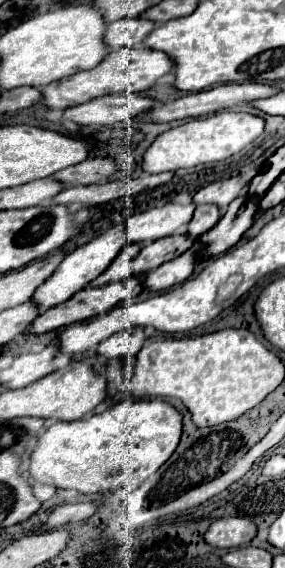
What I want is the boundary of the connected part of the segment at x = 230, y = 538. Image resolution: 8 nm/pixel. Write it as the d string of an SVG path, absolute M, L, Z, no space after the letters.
M222 517L210 525L204 539L212 547L232 549L250 543L256 537L256 531L258 527L246 517Z

